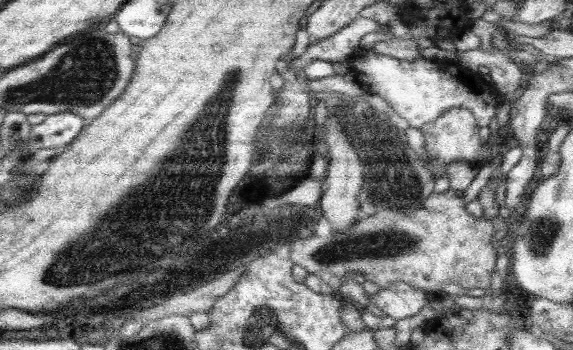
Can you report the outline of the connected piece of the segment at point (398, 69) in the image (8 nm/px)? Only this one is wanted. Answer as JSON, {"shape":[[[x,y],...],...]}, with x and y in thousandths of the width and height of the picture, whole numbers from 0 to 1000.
{"shape":[[[644,143],[618,154],[606,174],[606,186],[637,263],[661,271],[674,291],[675,317],[693,323],[710,349],[714,366],[728,371],[787,309],[818,314],[832,360],[850,357],[857,337],[866,334],[867,280],[873,271],[864,263],[852,226],[832,203],[817,206],[806,197],[798,180],[743,169],[736,160],[703,174],[679,157],[647,151]]]}

